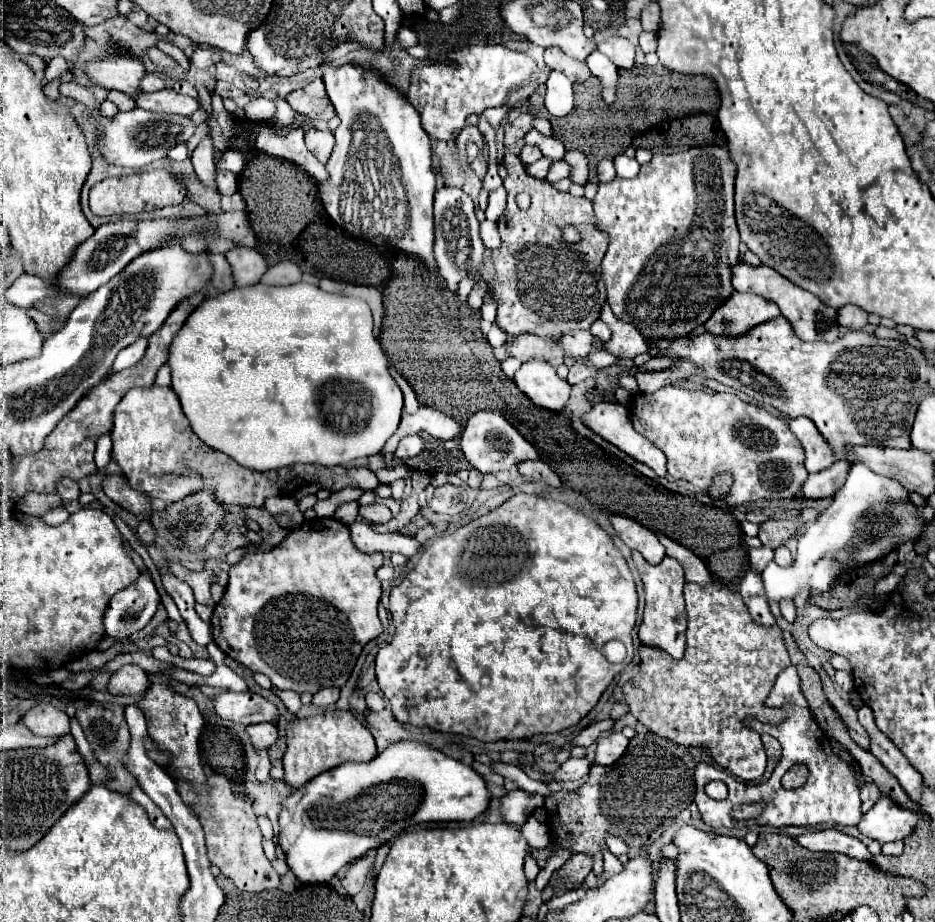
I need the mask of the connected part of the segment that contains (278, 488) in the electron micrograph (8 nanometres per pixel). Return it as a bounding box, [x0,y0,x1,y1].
[112,386,310,506]

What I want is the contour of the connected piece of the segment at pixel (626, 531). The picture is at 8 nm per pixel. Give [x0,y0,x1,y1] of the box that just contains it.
[610,514,666,564]

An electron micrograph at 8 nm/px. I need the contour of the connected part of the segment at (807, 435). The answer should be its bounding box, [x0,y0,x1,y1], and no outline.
[788,418,834,474]

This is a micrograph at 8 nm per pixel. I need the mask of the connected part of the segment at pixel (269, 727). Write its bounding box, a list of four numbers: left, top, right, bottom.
[246,722,278,750]

